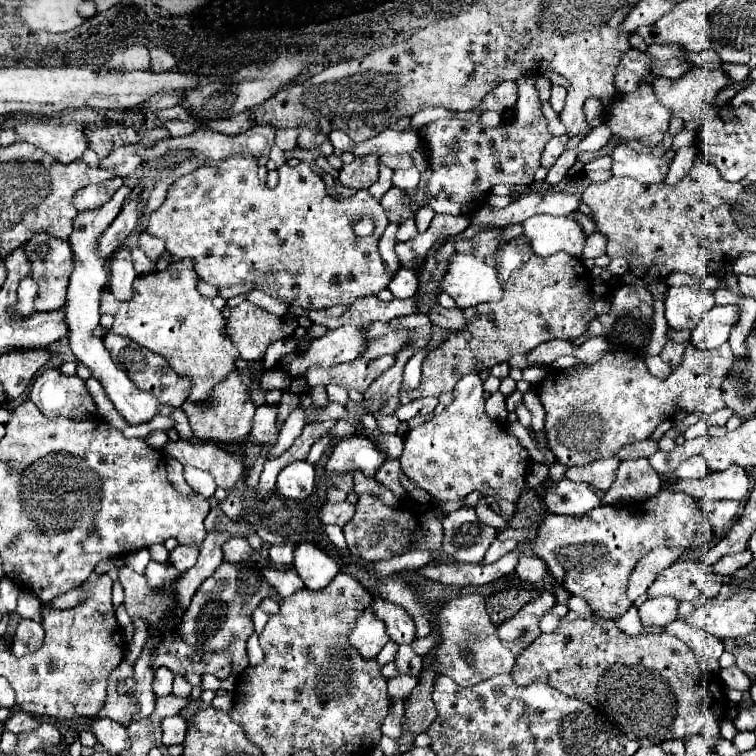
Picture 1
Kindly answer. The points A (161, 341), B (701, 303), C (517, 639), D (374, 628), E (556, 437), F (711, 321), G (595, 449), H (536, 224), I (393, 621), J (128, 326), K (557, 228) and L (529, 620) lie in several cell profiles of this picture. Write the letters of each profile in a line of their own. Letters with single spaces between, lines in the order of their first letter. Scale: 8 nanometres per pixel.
A J
B
C L
D
E G
F
H K
I

